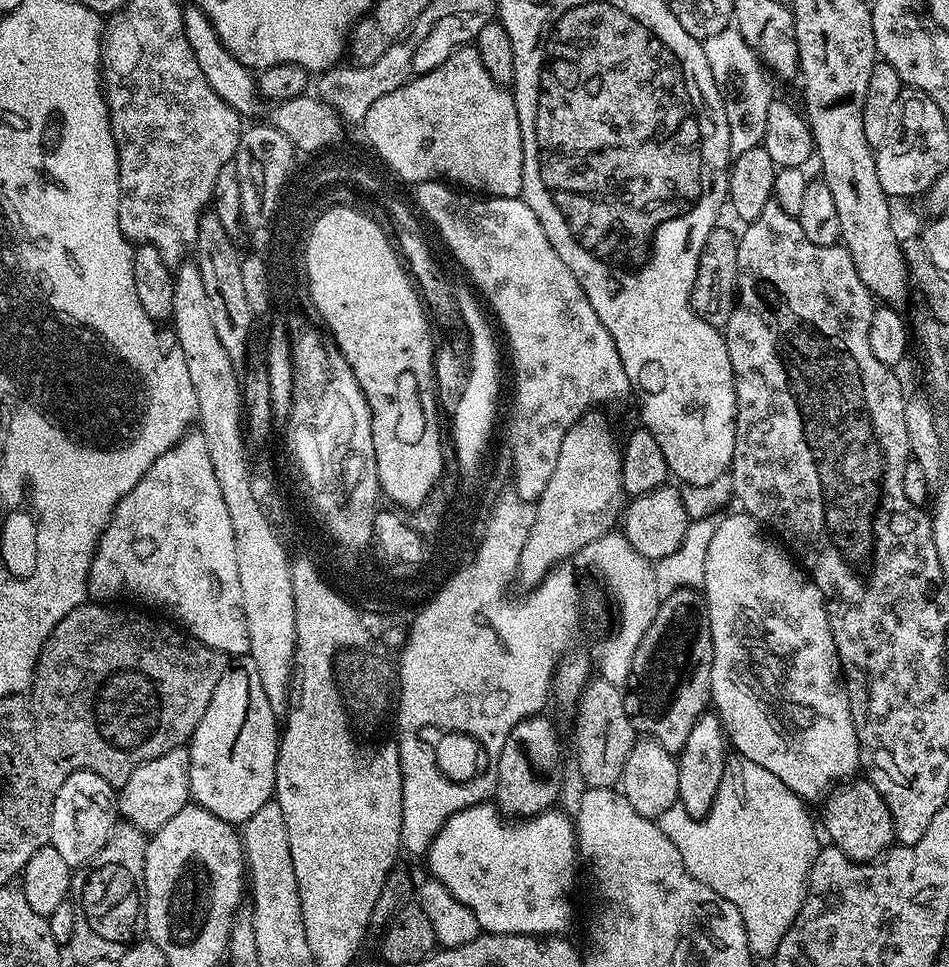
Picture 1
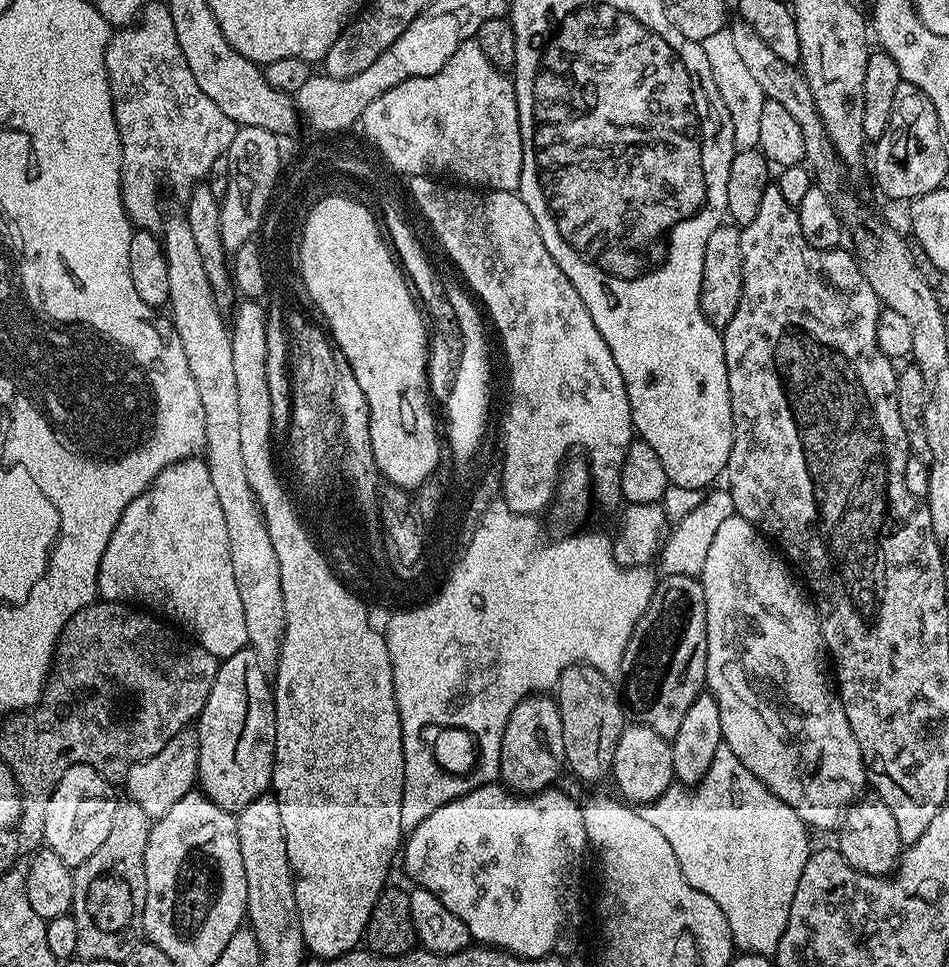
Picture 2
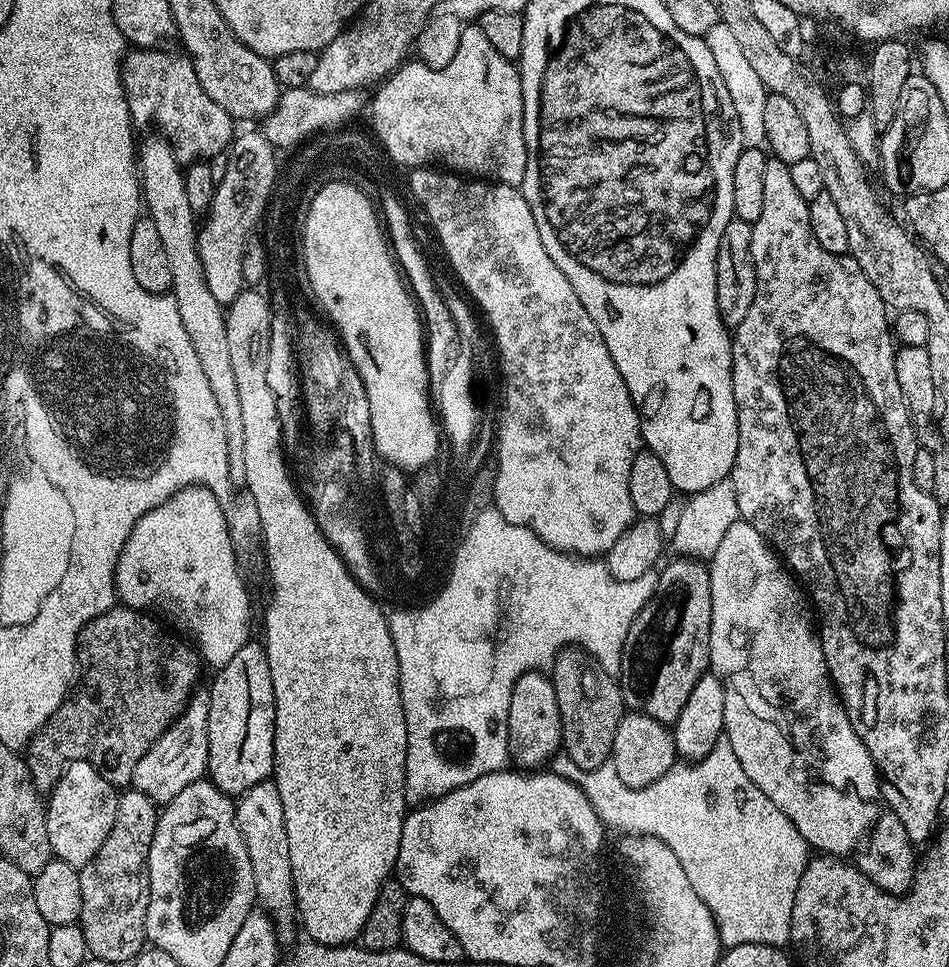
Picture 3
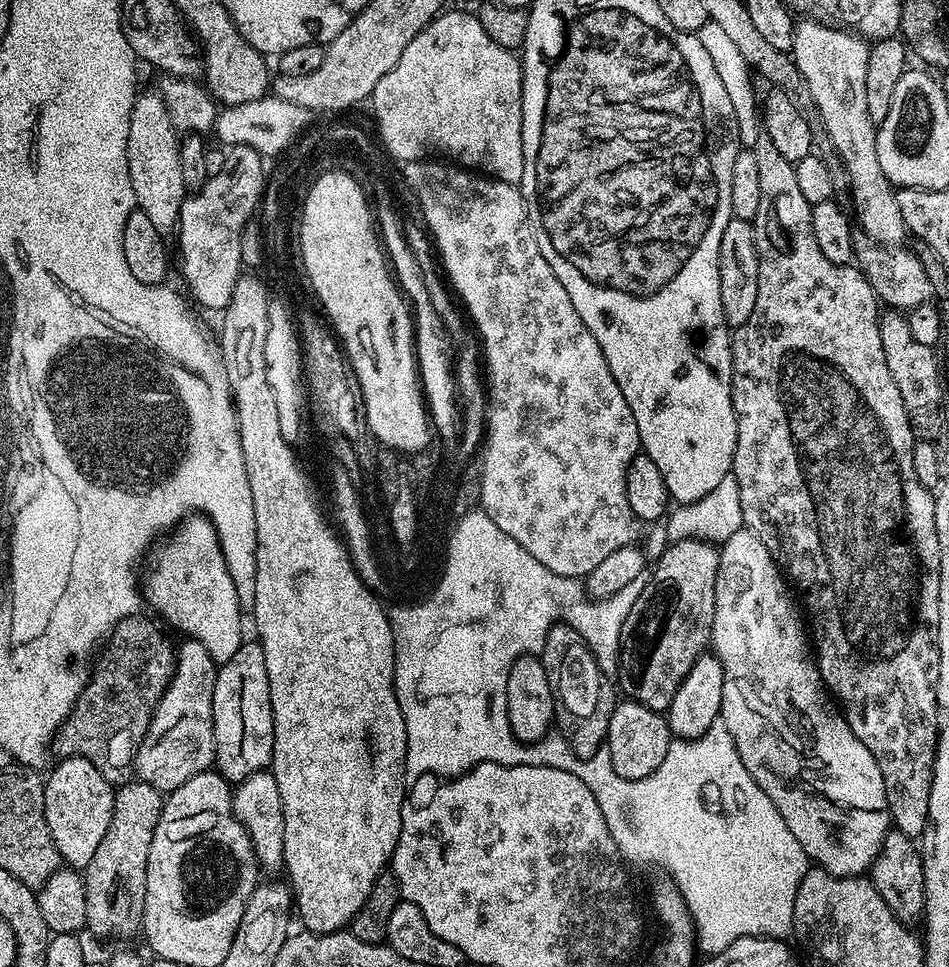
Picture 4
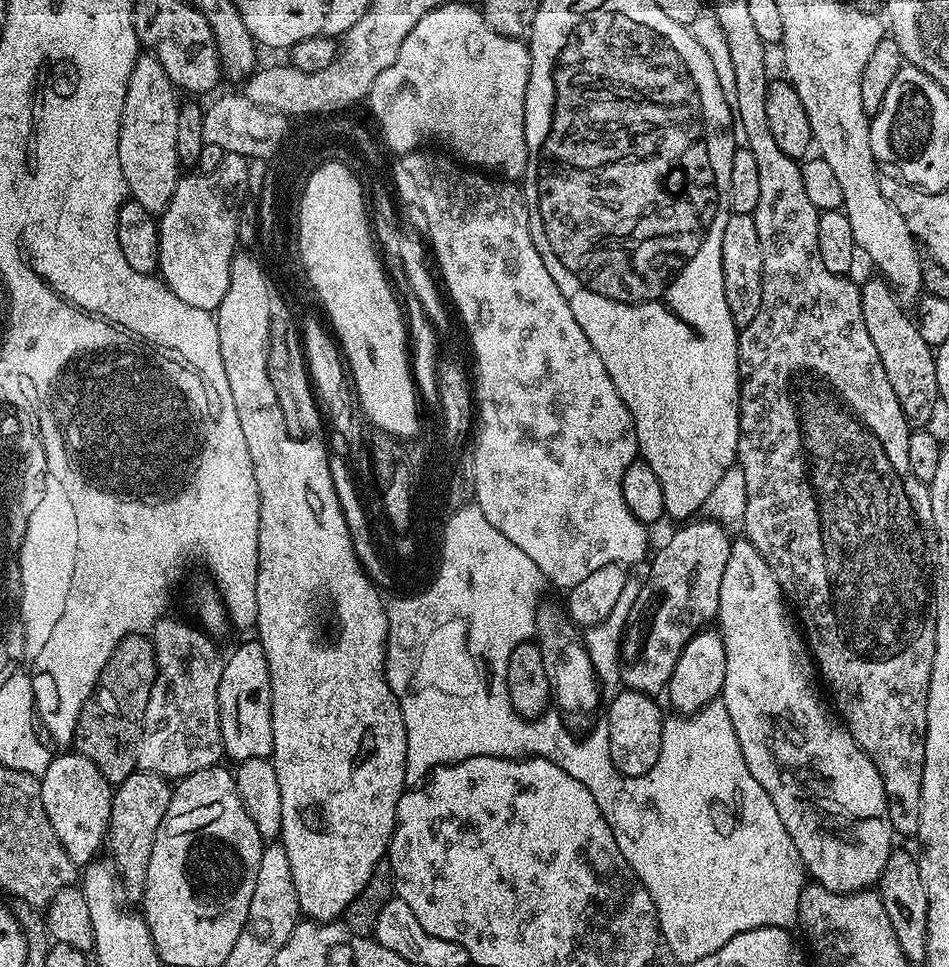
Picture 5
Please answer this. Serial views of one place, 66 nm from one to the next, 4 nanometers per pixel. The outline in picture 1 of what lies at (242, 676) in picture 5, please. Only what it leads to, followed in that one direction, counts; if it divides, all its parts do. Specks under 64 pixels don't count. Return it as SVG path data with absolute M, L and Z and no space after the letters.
M236 662L214 686L214 698L202 714L188 749L188 794L191 803L210 810L233 826L242 826L273 799L276 790L278 717L262 690L262 678L250 662Z

